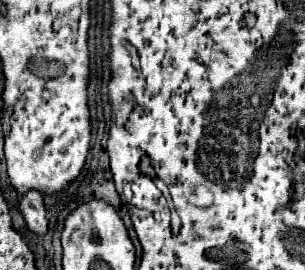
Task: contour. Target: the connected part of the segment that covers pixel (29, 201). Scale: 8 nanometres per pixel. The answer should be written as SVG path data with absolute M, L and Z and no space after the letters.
M37 191L25 193L25 197L19 197L19 207L21 207L21 213L27 221L29 231L33 231L35 235L45 235L49 231L47 211L45 211L41 193L37 193Z

